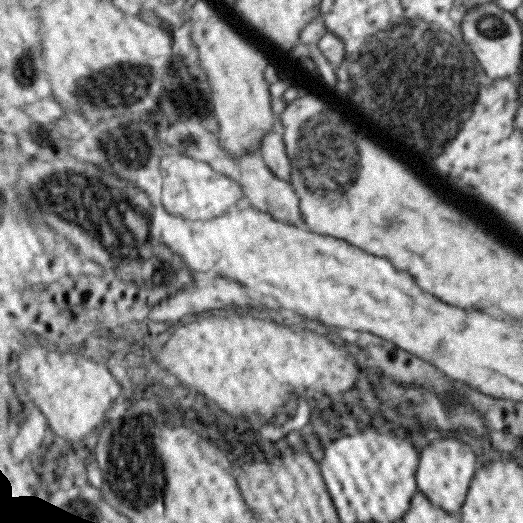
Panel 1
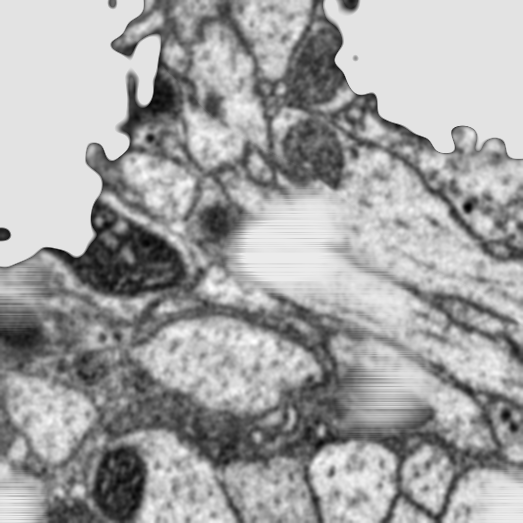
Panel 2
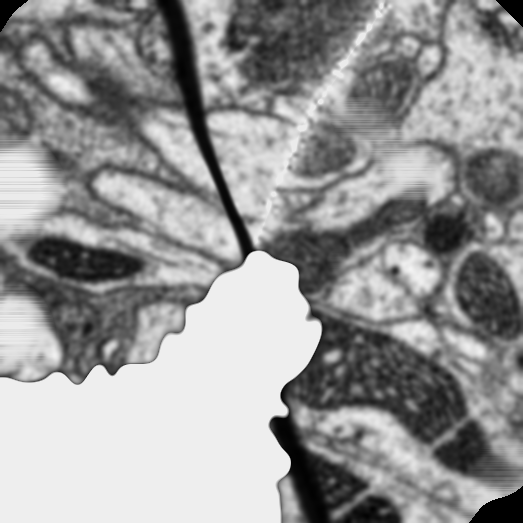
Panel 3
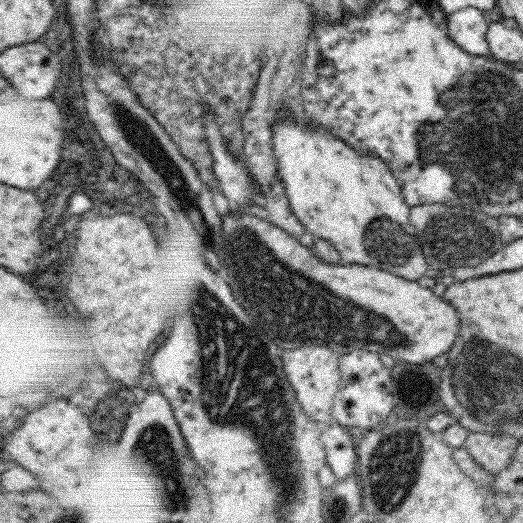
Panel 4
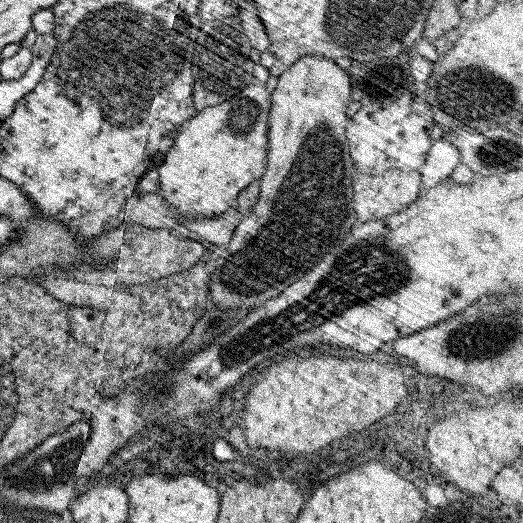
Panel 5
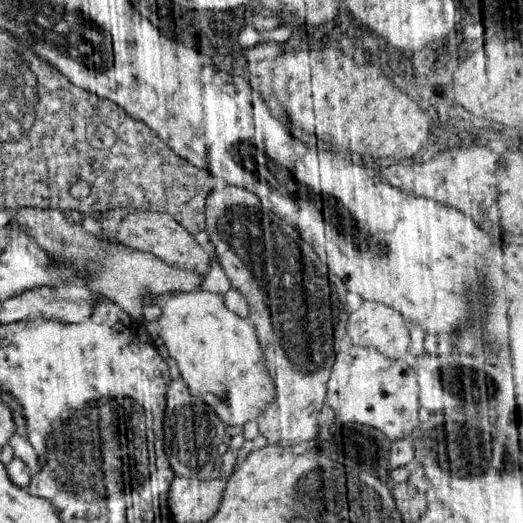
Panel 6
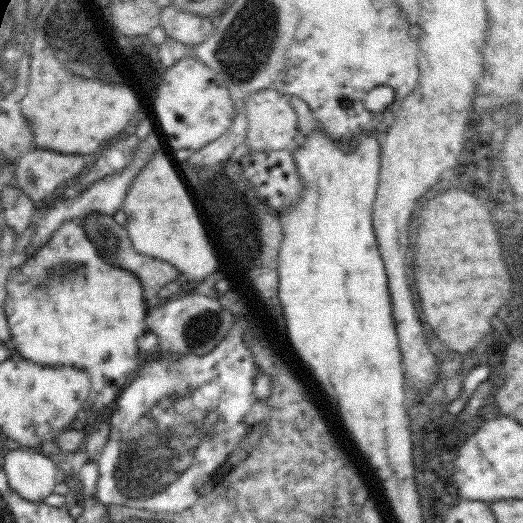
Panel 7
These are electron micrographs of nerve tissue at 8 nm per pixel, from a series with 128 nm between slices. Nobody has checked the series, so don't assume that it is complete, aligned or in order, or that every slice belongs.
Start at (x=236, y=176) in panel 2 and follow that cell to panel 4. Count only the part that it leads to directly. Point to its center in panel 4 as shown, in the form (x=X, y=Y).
(x=278, y=214)

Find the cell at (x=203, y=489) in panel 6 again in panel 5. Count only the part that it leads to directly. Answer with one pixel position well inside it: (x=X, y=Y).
(x=217, y=3)

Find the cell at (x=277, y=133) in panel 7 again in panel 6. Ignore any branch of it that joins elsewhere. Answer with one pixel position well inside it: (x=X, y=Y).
(x=374, y=323)

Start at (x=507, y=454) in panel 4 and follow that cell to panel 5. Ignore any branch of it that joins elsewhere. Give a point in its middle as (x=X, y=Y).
(x=443, y=17)

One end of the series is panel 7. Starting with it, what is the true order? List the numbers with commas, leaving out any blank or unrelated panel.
7, 6, 5, 4, 3, 2, 1

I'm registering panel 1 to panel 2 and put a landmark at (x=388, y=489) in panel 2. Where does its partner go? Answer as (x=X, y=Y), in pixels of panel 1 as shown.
(x=404, y=500)

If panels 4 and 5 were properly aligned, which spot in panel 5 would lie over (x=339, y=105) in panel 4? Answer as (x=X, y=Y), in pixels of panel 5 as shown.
(x=95, y=214)

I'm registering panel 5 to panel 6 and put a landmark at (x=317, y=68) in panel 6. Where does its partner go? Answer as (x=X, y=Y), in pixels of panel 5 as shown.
(x=292, y=447)

